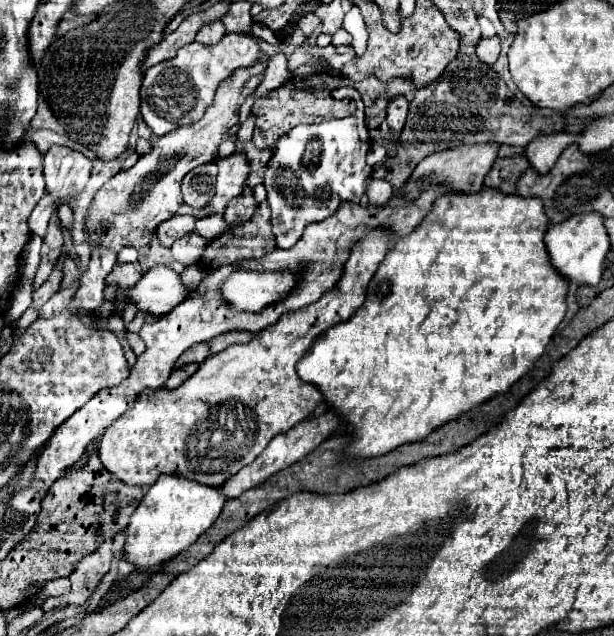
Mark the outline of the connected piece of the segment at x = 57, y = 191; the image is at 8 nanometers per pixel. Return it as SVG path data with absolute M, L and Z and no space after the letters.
M52 146L46 156L44 156L44 180L46 180L46 192L42 196L42 200L36 204L30 220L28 220L28 226L32 230L32 234L36 236L44 236L46 234L46 228L48 228L48 220L52 216L52 212L62 204L62 202L70 202L74 200L86 186L88 178L90 178L90 172L92 172L92 162L82 154L82 152L76 152L76 150L70 150L66 146Z

